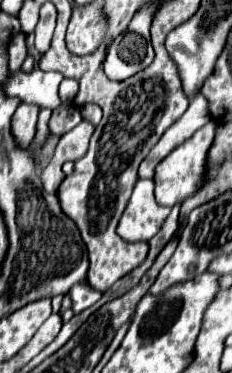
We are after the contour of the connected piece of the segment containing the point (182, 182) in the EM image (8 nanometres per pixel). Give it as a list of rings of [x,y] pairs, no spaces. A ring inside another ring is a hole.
[[[207,123],[203,129],[199,129],[191,139],[187,139],[183,145],[175,147],[159,165],[155,171],[155,199],[159,205],[173,207],[177,203],[183,203],[189,195],[193,195],[205,175],[205,159],[207,159],[207,149],[213,143],[215,135],[215,123]]]

